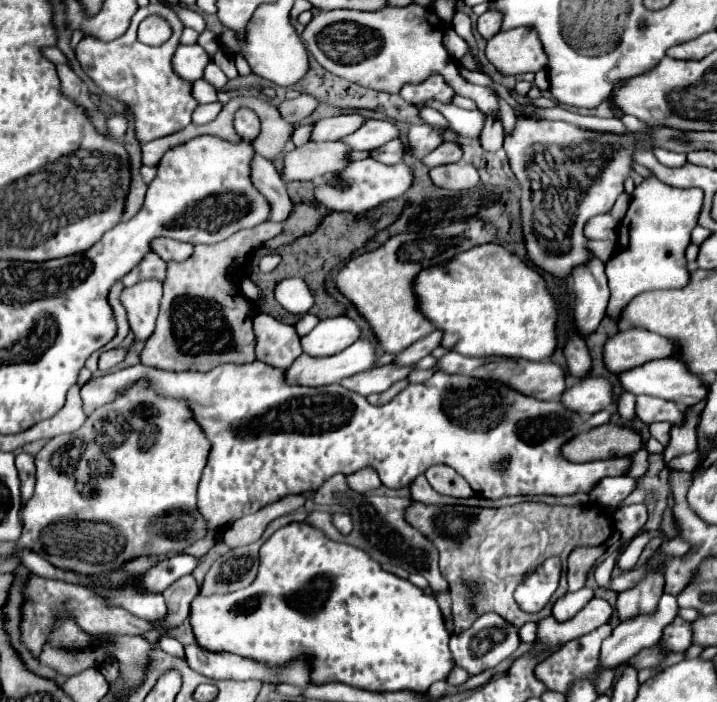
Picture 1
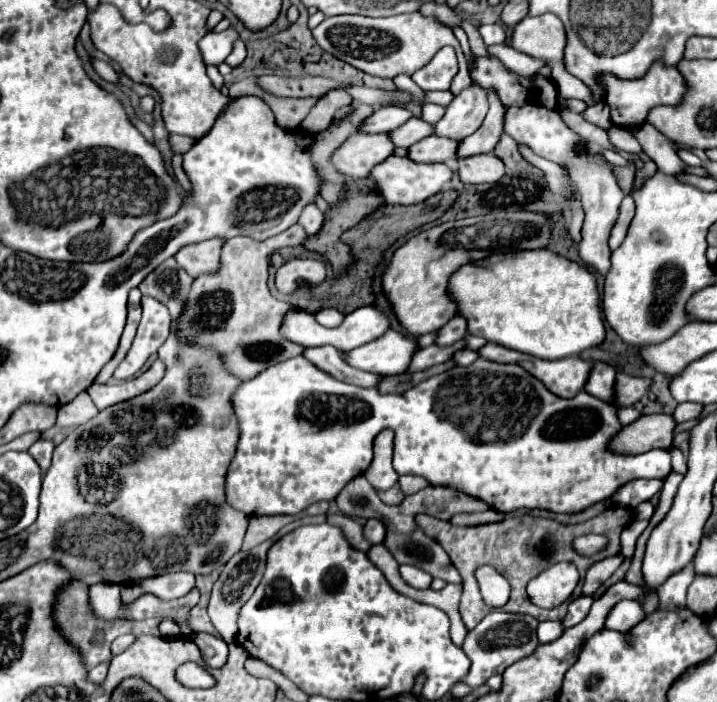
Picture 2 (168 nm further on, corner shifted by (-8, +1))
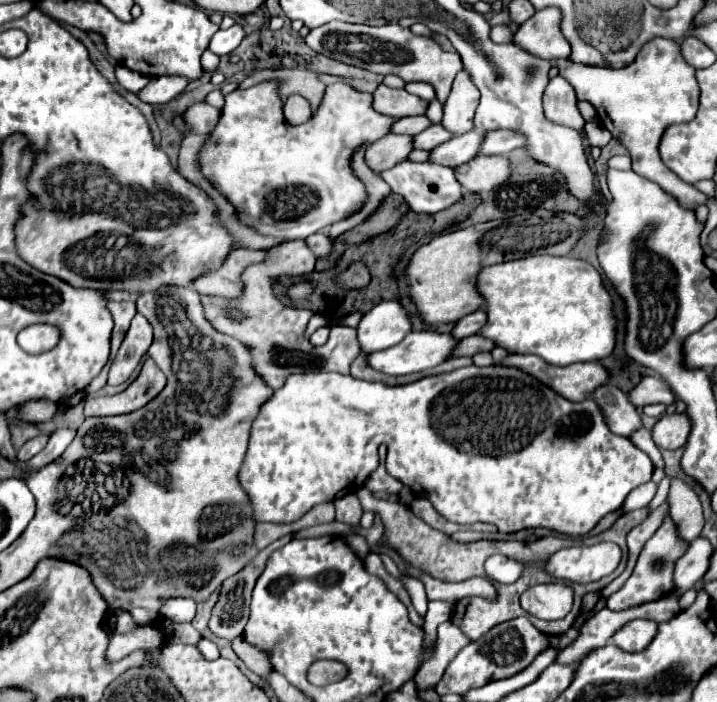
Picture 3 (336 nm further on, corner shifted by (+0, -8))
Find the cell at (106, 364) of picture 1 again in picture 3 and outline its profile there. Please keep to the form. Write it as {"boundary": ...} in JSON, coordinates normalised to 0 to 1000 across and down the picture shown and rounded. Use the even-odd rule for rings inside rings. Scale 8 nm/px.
{"boundary":[[[190,446],[176,474],[176,483],[153,523],[151,548],[173,546],[184,534],[184,528],[192,523],[198,506],[204,506],[209,491],[212,491],[212,463],[201,449]]]}

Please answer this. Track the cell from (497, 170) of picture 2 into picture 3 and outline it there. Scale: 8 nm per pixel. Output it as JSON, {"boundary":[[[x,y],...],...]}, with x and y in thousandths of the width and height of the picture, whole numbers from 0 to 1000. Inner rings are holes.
{"boundary":[[[667,221],[658,229],[636,238],[633,246],[647,269],[658,275],[672,275],[672,272],[683,272],[692,264],[703,261],[711,249],[711,238],[709,238],[706,224]]]}

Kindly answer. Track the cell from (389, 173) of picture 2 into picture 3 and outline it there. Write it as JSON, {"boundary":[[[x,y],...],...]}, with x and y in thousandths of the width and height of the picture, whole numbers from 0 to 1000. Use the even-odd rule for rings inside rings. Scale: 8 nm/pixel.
{"boundary":[[[563,229],[555,232],[552,238],[536,244],[530,249],[547,269],[547,275],[555,275],[563,281],[563,286],[569,289],[569,295],[577,303],[608,303],[616,301],[619,295],[628,295],[630,289],[636,289],[644,278],[644,266],[633,252],[633,241],[616,238],[616,235],[605,235],[605,232],[575,232],[575,229]],[[586,249],[589,261],[577,258],[575,252]]]}

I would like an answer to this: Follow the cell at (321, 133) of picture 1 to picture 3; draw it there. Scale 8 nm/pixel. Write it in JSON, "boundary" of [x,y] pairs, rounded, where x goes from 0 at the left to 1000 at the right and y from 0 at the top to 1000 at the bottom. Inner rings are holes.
{"boundary":[[[586,164],[586,167],[561,167],[561,170],[552,170],[544,181],[544,189],[552,189],[552,192],[580,192],[586,187],[591,187],[594,181],[600,178],[600,172]]]}

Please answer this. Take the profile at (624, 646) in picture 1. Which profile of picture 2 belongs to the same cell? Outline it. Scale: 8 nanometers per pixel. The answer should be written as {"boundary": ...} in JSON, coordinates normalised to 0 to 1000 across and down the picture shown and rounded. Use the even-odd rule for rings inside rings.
{"boundary":[[[962,801],[960,806],[954,806],[954,812],[946,812],[943,818],[937,818],[918,840],[918,852],[921,852],[921,869],[948,869],[957,863],[957,840],[965,832],[965,823],[971,823],[971,812],[968,812],[968,801]]]}

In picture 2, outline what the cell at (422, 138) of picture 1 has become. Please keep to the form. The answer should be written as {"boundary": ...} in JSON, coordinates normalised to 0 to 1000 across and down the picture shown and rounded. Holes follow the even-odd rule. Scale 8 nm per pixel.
{"boundary":[[[656,120],[639,137],[633,137],[628,151],[622,154],[619,168],[605,179],[608,191],[647,199],[650,194],[661,191],[664,182],[669,182],[678,160],[681,160],[678,128],[667,120]]]}

